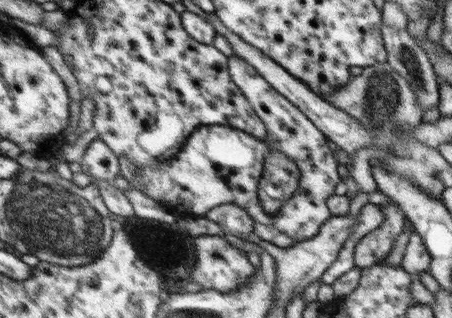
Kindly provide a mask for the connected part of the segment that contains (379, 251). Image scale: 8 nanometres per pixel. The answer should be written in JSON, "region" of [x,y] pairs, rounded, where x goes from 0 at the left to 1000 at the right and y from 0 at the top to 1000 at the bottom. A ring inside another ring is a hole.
{"region":[[[858,623],[858,632],[858,642],[841,648],[850,695],[836,726],[812,733],[785,770],[781,805],[788,843],[812,843],[850,821],[892,733],[896,664],[867,623]]]}

